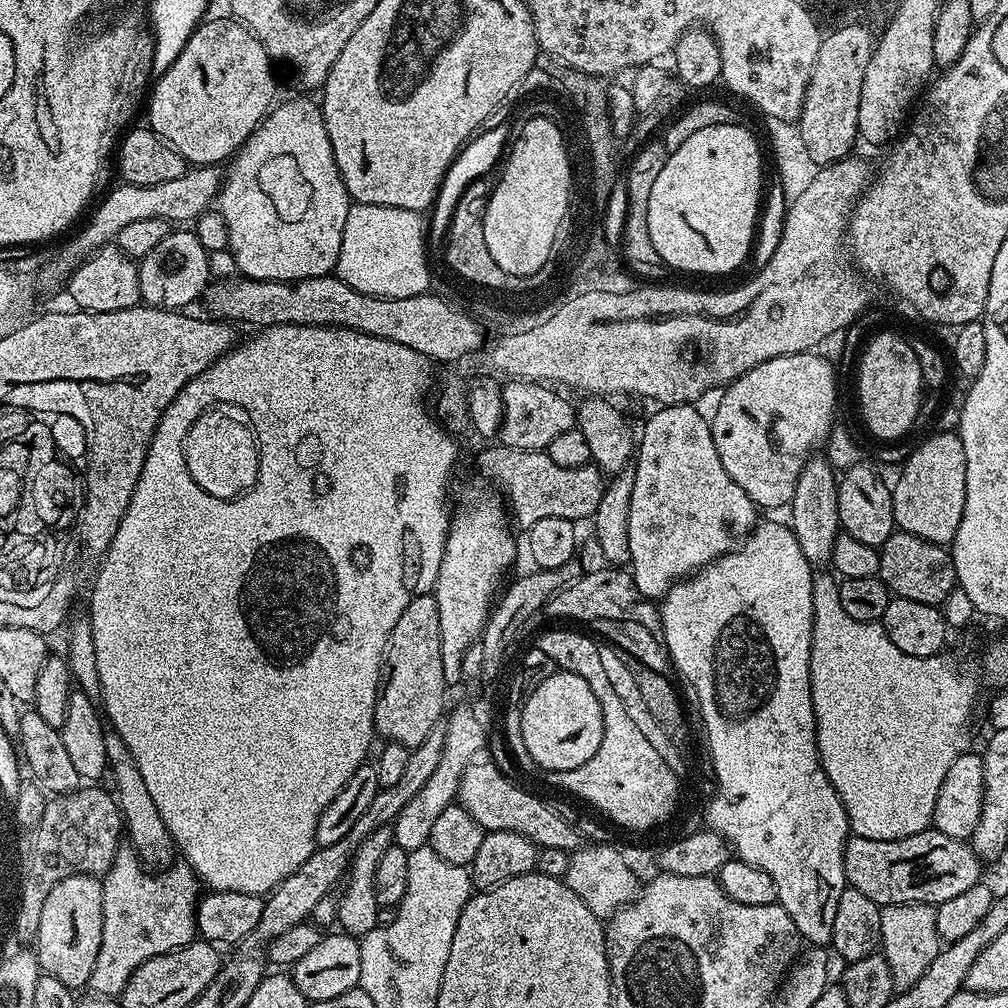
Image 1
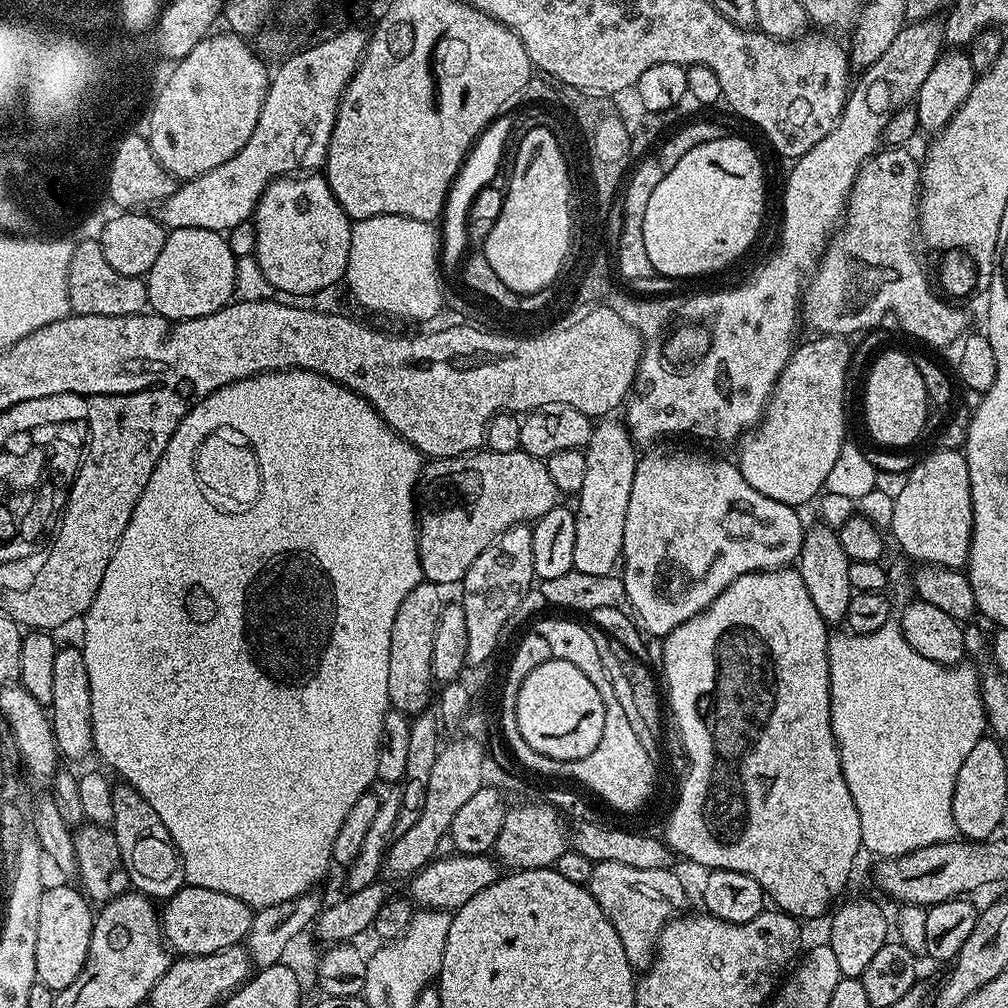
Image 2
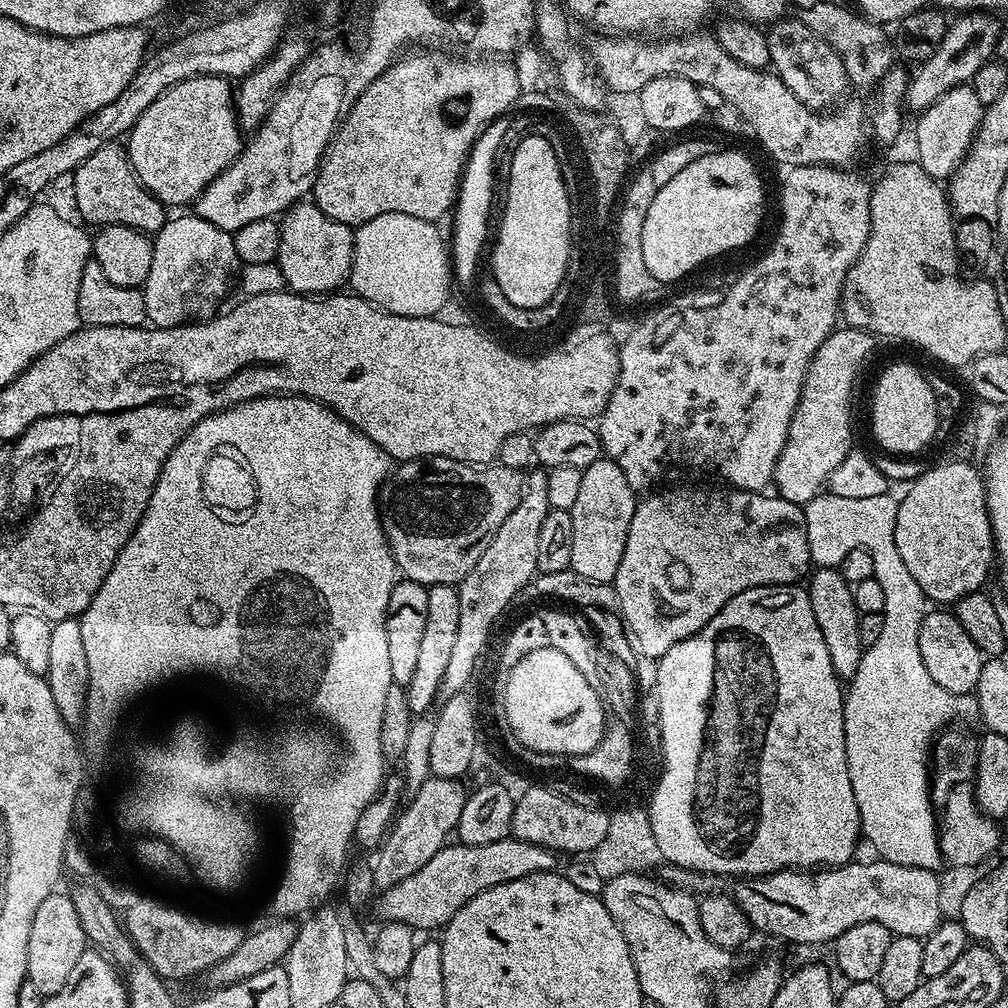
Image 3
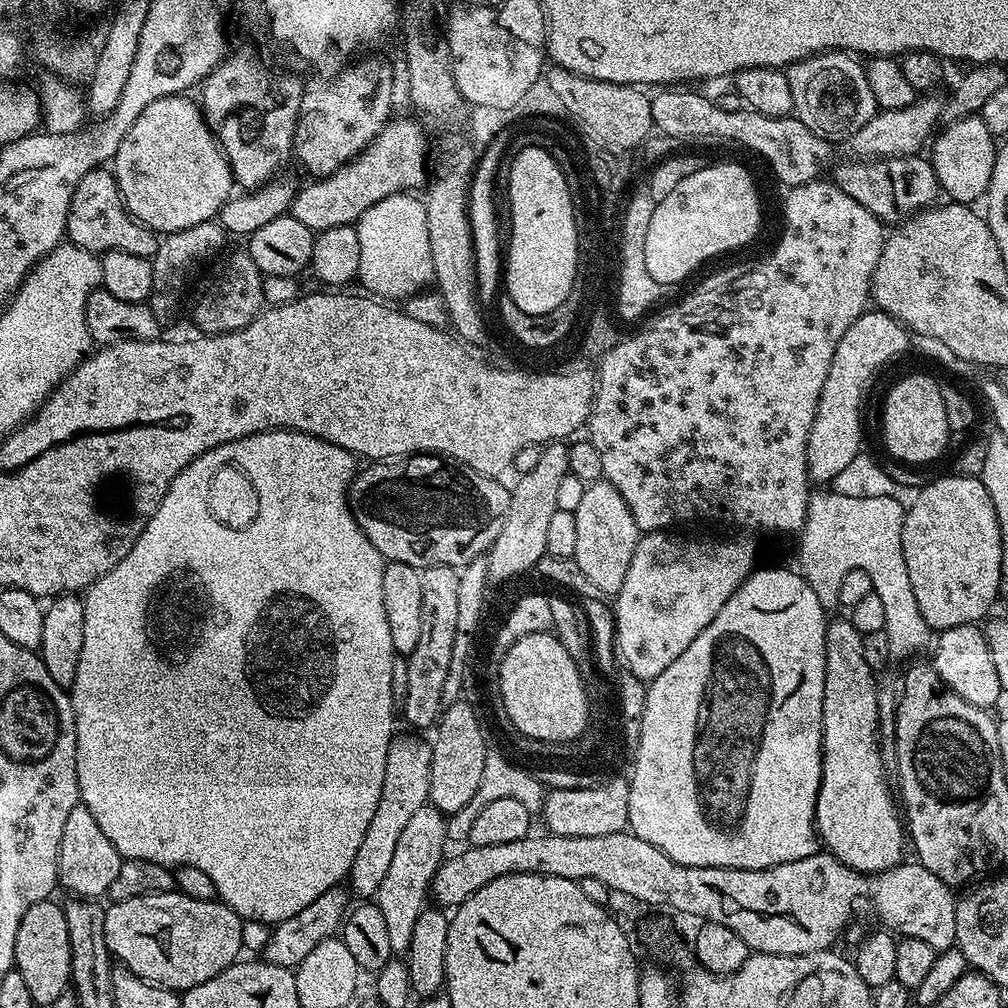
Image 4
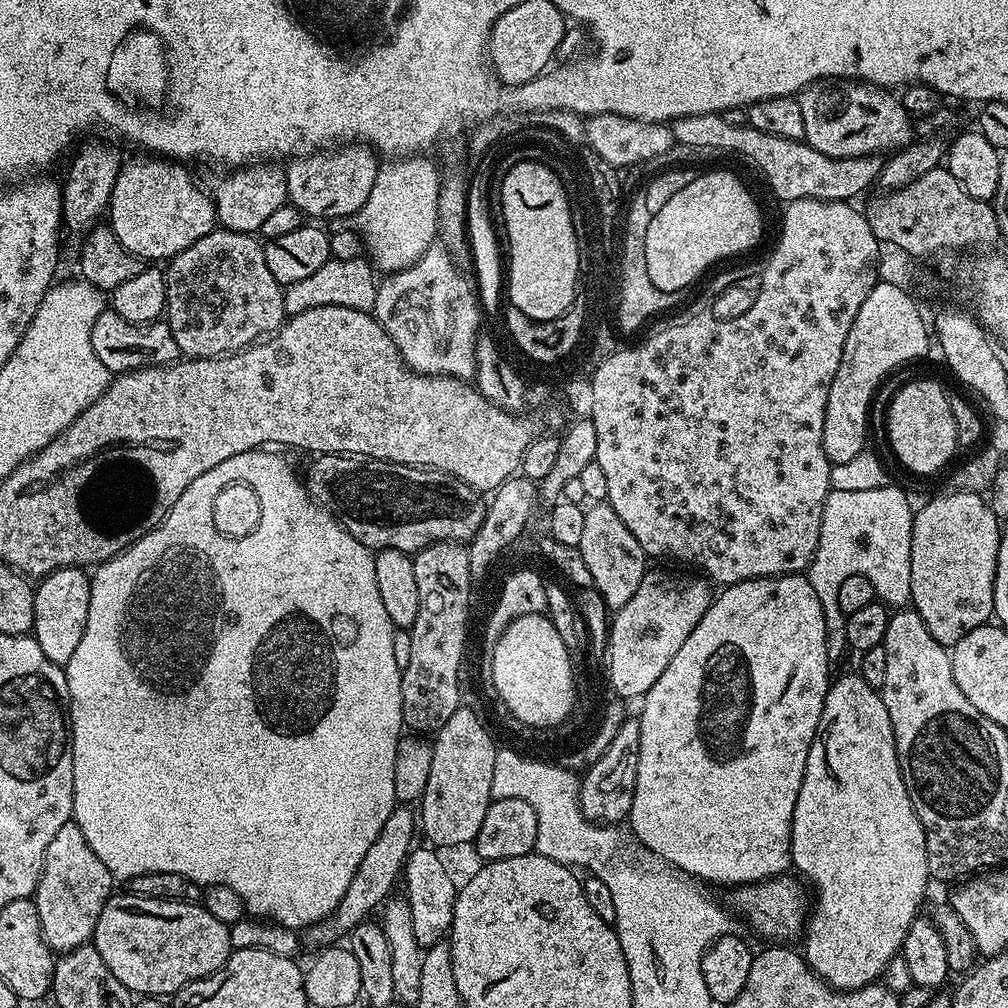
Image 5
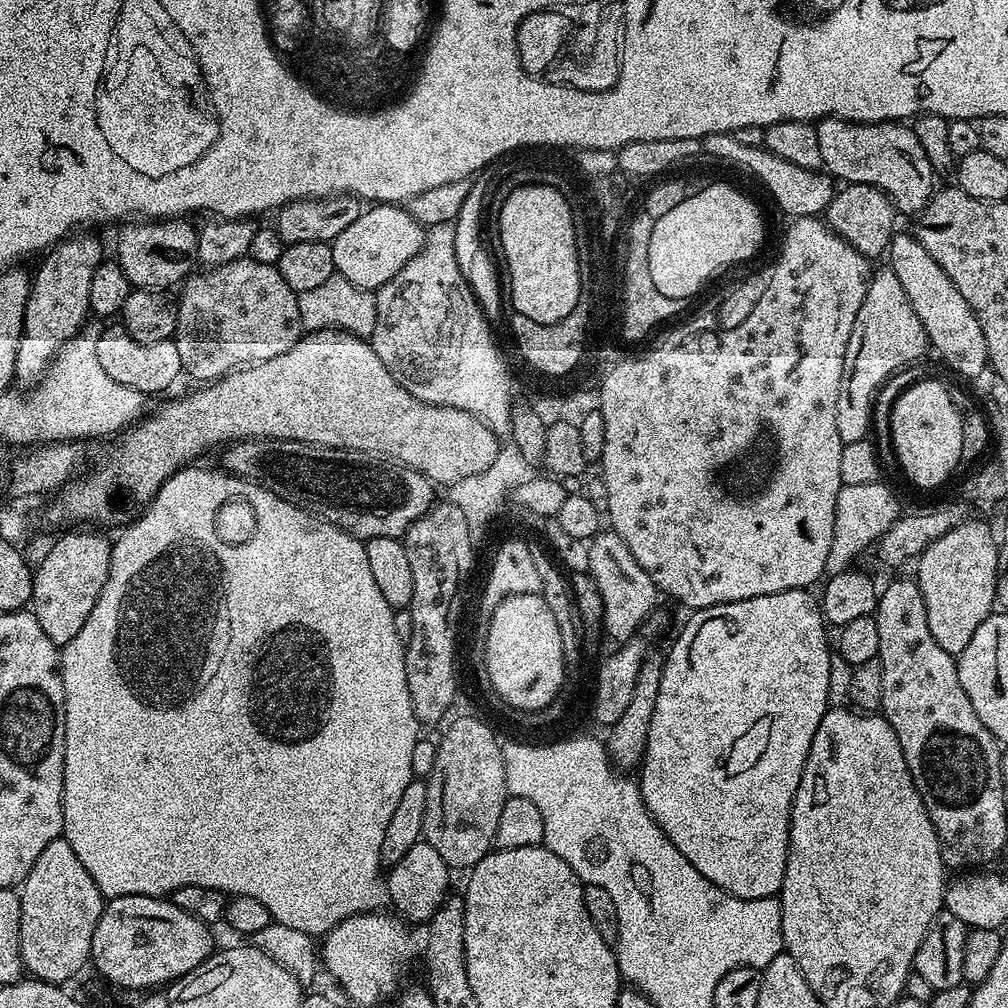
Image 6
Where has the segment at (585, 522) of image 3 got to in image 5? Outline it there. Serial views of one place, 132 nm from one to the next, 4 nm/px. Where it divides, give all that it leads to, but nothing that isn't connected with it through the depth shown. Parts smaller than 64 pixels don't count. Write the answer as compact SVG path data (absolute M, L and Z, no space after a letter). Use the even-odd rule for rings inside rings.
M596 502L586 511L586 523L582 526L582 542L579 546L582 558L586 558L586 567L590 570L592 587L606 602L610 610L626 606L638 586L642 586L642 578L646 571L646 557L642 546L638 546L638 538L626 530L622 518L614 514L607 502Z

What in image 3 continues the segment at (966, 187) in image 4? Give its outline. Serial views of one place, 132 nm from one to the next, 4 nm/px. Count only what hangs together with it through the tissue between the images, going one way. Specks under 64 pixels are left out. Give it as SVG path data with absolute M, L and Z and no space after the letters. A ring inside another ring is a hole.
M971 83L960 84L954 90L946 90L938 102L924 109L915 117L914 129L919 145L919 163L926 174L944 182L955 172L956 167L966 158L976 138L976 131L984 117L985 104L974 94Z

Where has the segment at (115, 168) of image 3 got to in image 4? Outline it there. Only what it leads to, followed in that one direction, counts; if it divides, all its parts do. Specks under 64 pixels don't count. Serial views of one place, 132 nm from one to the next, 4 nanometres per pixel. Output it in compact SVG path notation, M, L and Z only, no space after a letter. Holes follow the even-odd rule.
M107 167L93 168L78 182L74 198L70 198L67 239L82 250L103 254L125 252L152 258L159 248L161 237L145 224L139 224L128 213L122 194L116 185L116 177Z

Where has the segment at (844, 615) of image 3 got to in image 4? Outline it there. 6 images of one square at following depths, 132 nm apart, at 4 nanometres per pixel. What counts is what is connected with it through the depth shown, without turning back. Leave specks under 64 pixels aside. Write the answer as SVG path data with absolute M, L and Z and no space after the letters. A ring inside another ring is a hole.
M829 619L824 625L824 637L826 638L826 658L824 659L826 662L826 682L824 683L824 693L822 694L822 750L824 751L822 770L824 773L822 774L822 782L818 790L818 798L816 799L816 835L819 843L826 849L828 855L833 856L836 860L841 860L843 864L850 866L855 872L866 872L869 874L884 872L888 868L895 867L896 864L901 863L905 859L906 824L902 819L901 813L898 811L898 804L894 799L893 789L892 792L888 789L888 780L884 777L884 756L880 753L879 742L876 741L880 736L880 723L882 723L880 714L881 693L879 691L876 692L877 677L874 675L872 667L866 663L865 656L862 655L864 636L855 628L851 619Z

